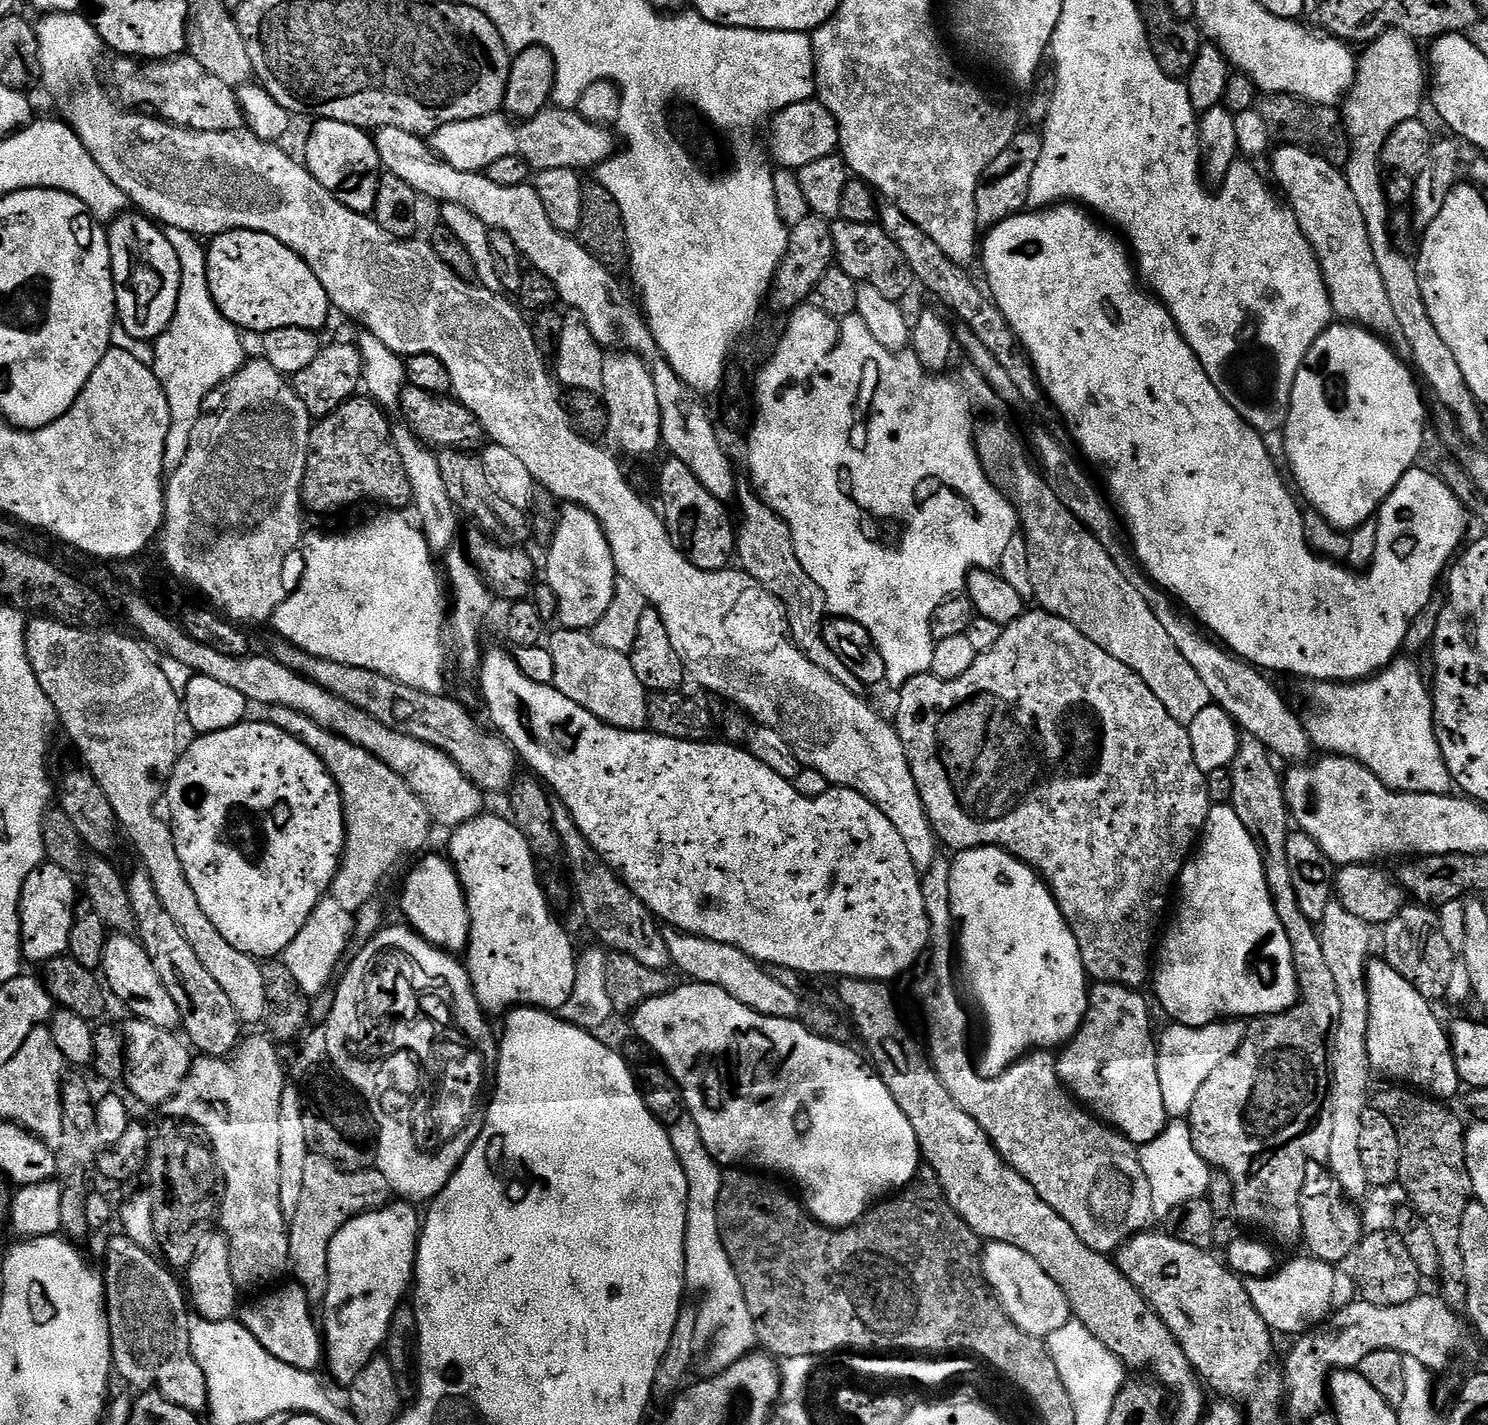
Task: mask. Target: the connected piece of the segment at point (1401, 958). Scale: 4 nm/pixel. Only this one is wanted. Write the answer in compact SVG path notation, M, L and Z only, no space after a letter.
M1406 906L1389 924L1383 925L1384 952L1387 960L1418 994L1422 994L1430 1002L1444 1000L1450 990L1450 974L1454 974L1457 953L1450 950L1446 938L1442 935L1440 917L1428 906Z

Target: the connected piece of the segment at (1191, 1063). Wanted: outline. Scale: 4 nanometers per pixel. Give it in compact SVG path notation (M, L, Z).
M1228 1018L1201 1028L1172 1024L1164 1033L1159 1033L1156 1049L1158 1082L1162 1086L1162 1103L1166 1105L1169 1118L1188 1117L1190 1106L1194 1106L1194 1097L1205 1084L1206 1078L1210 1078L1210 1073L1238 1050L1245 1035L1245 1025L1236 1018Z

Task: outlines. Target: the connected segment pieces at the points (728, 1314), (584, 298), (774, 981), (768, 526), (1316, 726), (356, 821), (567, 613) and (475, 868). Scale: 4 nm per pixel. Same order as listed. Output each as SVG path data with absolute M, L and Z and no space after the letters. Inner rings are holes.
M689 1115L683 1116L668 1128L668 1137L674 1146L674 1154L678 1154L678 1162L682 1162L682 1170L686 1170L686 1186L688 1201L686 1202L686 1242L684 1243L684 1279L687 1287L700 1292L700 1304L696 1308L697 1337L709 1336L712 1345L708 1348L708 1372L719 1374L725 1372L734 1362L743 1356L757 1351L758 1341L754 1330L754 1318L750 1318L750 1306L746 1306L746 1298L742 1290L742 1282L730 1262L730 1254L726 1254L726 1246L722 1242L722 1234L718 1230L718 1194L722 1190L724 1172L717 1164L710 1150L706 1150L706 1142L702 1142L702 1134Z
M398 126L375 129L374 139L380 167L387 175L402 178L409 186L419 192L421 197L438 200L441 205L457 203L476 214L490 230L504 232L518 246L521 257L535 271L542 273L554 282L557 297L565 300L567 307L577 311L584 319L590 334L604 350L624 349L638 356L651 358L658 349L648 322L641 309L624 293L617 277L603 268L587 250L580 245L579 239L569 233L560 232L550 222L542 198L538 198L531 183L522 186L498 186L490 182L484 172L454 170L432 151L427 139L415 136L412 132L398 130Z
M665 927L662 933L671 967L677 973L680 971L689 981L718 986L718 990L726 990L730 998L742 1002L742 1006L750 1006L750 1010L763 1016L791 1020L801 1015L802 997L794 994L781 977L779 980L778 977L771 976L776 974L754 957L726 942L714 942L689 932L680 932L676 928Z
M741 487L738 492L740 500L740 516L738 527L736 528L736 550L735 559L740 560L739 567L750 578L757 580L760 585L783 606L784 613L788 616L788 634L792 637L792 642L818 670L826 670L846 690L863 693L865 684L858 682L846 666L842 666L842 658L826 646L824 637L824 625L826 623L826 609L824 607L824 591L806 570L802 570L802 562L798 562L798 554L794 554L794 542L792 541L792 531L786 526L782 517L773 510L772 507L756 495L751 487Z
M1401 654L1387 668L1366 680L1317 680L1309 688L1312 689L1308 692L1308 704L1312 709L1306 715L1306 727L1308 737L1321 753L1357 760L1370 769L1387 788L1396 792L1447 796L1453 791L1452 775L1442 758L1436 737L1436 723L1432 717L1432 692L1422 684L1415 659Z
M272 706L267 712L267 723L286 730L286 734L310 746L310 750L322 758L338 786L344 807L344 856L332 880L330 895L347 912L355 914L362 906L377 899L384 879L395 870L396 863L407 852L416 852L427 842L428 831L434 828L432 815L426 810L422 798L406 786L401 776L394 774L386 762L362 750L362 746L326 730L306 714L298 714L298 710Z
M565 503L548 548L548 576L546 582L558 598L558 624L562 628L591 630L606 614L614 598L617 574L606 534L586 509L576 504Z
M478 815L455 829L451 833L452 841L448 844L447 852L467 895L468 916L472 919L468 931L466 967L474 994L485 1014L507 1014L521 1006L558 1010L566 1006L574 991L578 948L572 945L567 930L556 921L548 905L550 896L546 888L540 885L540 876L536 873L538 860L528 845L528 839L516 829L511 819L488 815Z

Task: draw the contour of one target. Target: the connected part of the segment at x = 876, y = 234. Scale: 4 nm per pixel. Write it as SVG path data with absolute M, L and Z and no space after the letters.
M837 218L831 221L831 226L838 267L850 274L850 278L854 278L857 284L875 286L879 292L886 294L886 298L903 301L903 296L914 288L914 281L906 258L902 258L902 250L894 246L890 234L886 234L886 230L882 230L876 222L863 224Z

